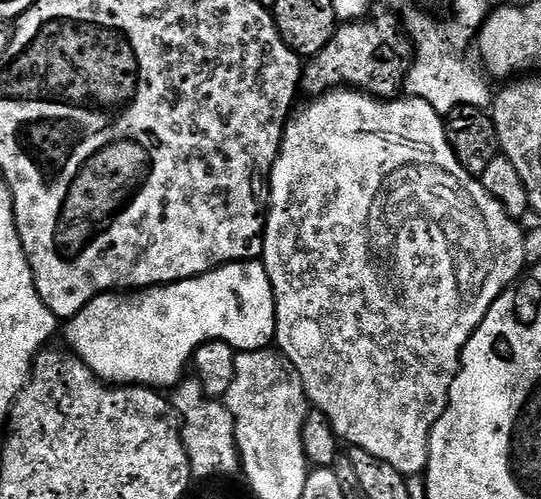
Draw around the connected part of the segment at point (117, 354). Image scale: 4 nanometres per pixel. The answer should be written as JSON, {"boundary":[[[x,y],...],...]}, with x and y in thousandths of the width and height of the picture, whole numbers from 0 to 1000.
{"boundary":[[[468,521],[464,525],[423,525],[420,533],[405,533],[399,541],[390,541],[379,549],[368,549],[362,557],[346,557],[335,565],[312,565],[307,573],[275,573],[262,581],[242,585],[201,585],[185,589],[174,601],[161,605],[137,635],[124,639],[118,661],[118,677],[124,699],[140,715],[148,717],[190,766],[201,770],[220,770],[226,774],[277,774],[283,778],[323,776],[342,752],[340,739],[349,739],[355,713],[364,697],[377,685],[410,683],[425,689],[438,705],[455,701],[486,701],[505,691],[510,675],[510,611],[506,609],[506,577],[499,569],[499,553],[492,545],[486,523]]]}

